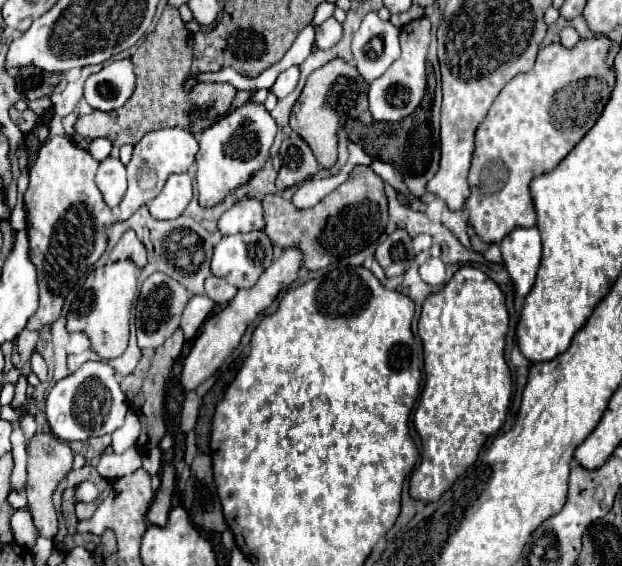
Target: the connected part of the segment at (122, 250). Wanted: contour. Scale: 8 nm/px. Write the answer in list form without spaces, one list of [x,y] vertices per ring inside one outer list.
[[[126,231],[122,235],[122,239],[118,241],[118,245],[114,247],[114,251],[110,253],[110,259],[112,261],[132,259],[138,267],[144,267],[146,265],[146,249],[134,231]]]

